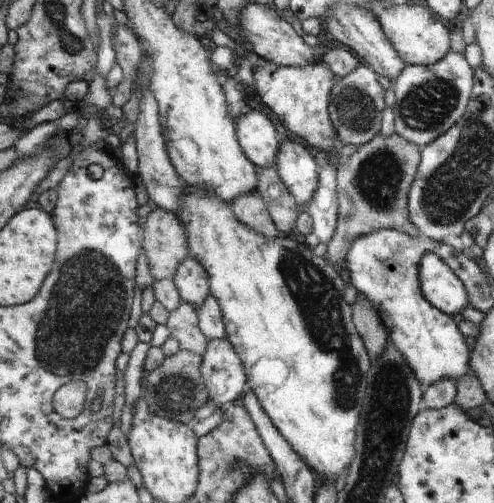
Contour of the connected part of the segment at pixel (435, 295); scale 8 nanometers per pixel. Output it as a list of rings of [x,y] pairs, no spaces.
[[[426,252],[420,257],[417,280],[424,299],[442,314],[461,314],[469,306],[464,285],[434,253]]]

